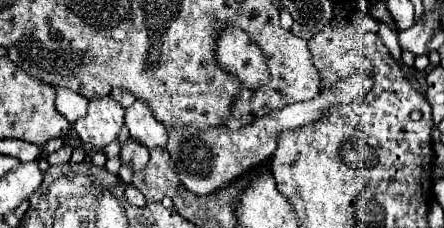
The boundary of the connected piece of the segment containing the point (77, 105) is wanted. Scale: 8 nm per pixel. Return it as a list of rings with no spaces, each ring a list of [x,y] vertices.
[[[57,88],[55,108],[73,124],[77,118],[85,116],[85,112],[87,112],[87,98],[83,98],[81,94],[77,94],[73,90]]]

